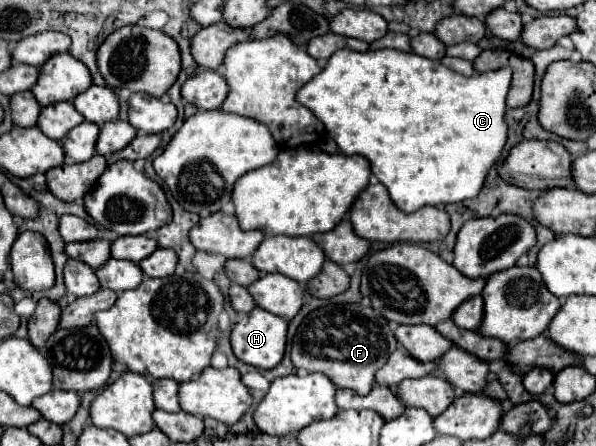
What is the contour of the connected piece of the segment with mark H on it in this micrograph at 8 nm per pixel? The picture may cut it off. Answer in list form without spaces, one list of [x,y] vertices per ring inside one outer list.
[[[255,307],[249,315],[241,317],[231,333],[231,347],[235,357],[257,369],[273,369],[283,359],[285,345],[287,345],[287,321],[259,307]]]

